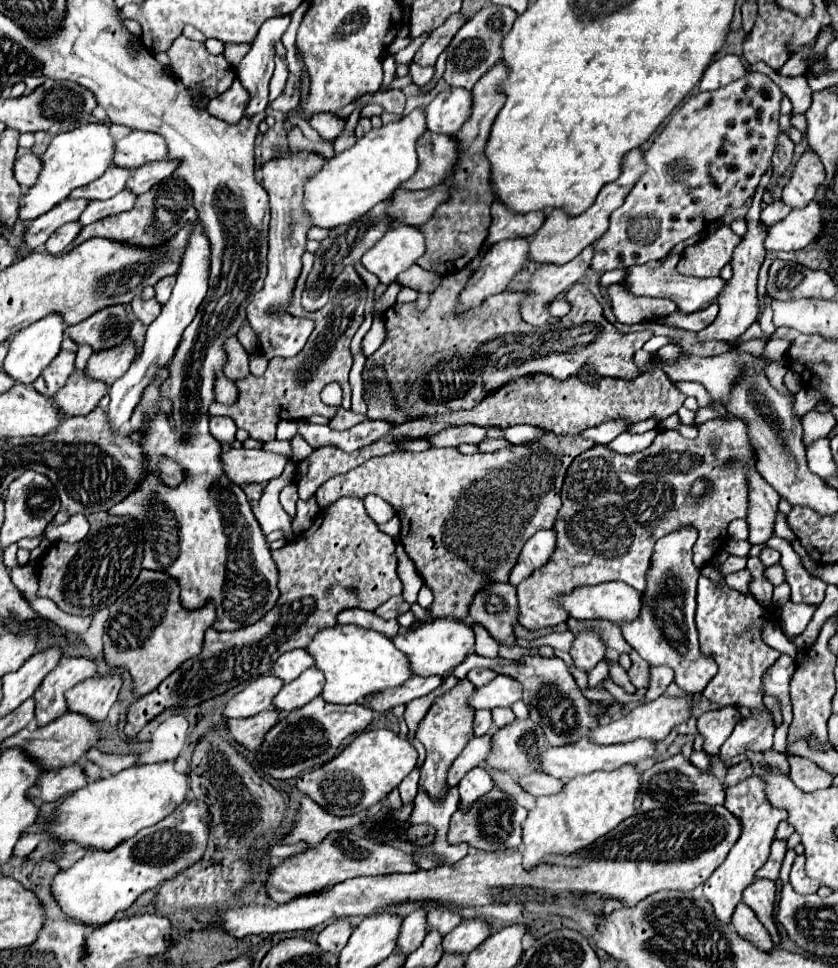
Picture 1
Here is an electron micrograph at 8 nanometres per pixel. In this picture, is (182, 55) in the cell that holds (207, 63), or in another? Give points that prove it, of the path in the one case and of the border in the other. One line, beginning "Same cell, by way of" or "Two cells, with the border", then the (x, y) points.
Same cell, by way of (194, 60)

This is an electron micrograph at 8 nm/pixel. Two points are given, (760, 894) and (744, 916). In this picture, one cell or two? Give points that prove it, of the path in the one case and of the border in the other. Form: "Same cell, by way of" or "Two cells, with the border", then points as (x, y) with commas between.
Two cells, with the border (743, 901), (751, 910), (755, 911), (757, 918), (771, 935), (774, 947)

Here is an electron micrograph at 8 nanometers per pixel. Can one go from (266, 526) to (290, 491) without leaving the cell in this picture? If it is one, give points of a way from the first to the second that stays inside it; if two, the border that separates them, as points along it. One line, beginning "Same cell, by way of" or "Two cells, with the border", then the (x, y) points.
Two cells, with the border (292, 483), (286, 485), (280, 491), (279, 494), (281, 506), (288, 512), (290, 519), (292, 519)

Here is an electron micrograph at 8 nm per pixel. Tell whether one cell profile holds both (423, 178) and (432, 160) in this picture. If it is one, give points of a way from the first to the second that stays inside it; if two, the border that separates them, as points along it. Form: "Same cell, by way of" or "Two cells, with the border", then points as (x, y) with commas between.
Same cell, by way of (423, 169)

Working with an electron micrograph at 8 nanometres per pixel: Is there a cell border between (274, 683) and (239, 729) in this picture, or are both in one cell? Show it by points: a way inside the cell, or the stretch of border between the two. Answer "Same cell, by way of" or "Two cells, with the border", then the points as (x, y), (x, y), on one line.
Two cells, with the border (226, 719), (247, 719), (251, 716), (255, 716), (255, 714), (258, 714), (259, 712), (264, 712), (265, 710), (272, 709)

